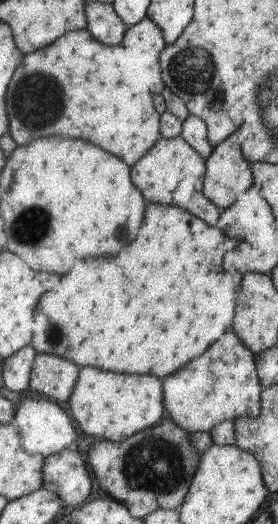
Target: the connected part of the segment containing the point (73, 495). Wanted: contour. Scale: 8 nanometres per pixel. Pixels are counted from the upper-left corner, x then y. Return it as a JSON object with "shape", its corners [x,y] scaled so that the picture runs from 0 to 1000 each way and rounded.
{"shape":[[[234,859],[176,868],[151,889],[151,929],[209,941],[241,966],[284,966],[335,935],[320,897],[277,859]]]}

